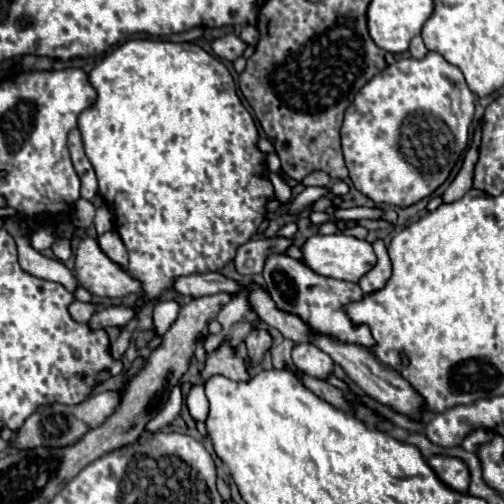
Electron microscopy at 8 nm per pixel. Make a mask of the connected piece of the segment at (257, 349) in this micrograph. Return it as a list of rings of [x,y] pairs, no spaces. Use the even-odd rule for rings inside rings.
[[[254,328],[254,330],[246,336],[248,358],[252,360],[250,366],[252,366],[252,364],[258,364],[258,362],[262,360],[264,352],[270,350],[270,346],[272,346],[272,336],[270,336],[270,332],[264,330],[264,328]]]

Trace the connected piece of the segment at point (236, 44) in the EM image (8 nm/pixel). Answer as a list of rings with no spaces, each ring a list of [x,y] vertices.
[[[228,34],[228,36],[222,36],[218,40],[212,42],[212,50],[220,56],[220,58],[226,58],[226,60],[236,60],[244,54],[246,50],[246,42],[240,40],[236,34]]]

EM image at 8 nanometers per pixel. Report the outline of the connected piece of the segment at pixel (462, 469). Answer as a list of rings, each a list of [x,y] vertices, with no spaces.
[[[432,456],[432,458],[428,458],[428,464],[432,466],[432,470],[438,474],[438,478],[446,486],[450,486],[452,490],[458,490],[458,492],[468,492],[470,470],[460,458]]]

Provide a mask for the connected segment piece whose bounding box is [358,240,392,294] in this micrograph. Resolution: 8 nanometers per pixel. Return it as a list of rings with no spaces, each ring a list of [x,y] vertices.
[[[374,240],[372,248],[374,248],[374,254],[376,254],[376,264],[358,282],[358,286],[364,290],[364,294],[380,290],[388,282],[390,272],[392,272],[392,264],[390,264],[390,258],[388,258],[384,242],[382,240]]]

